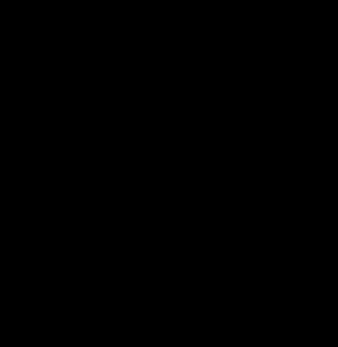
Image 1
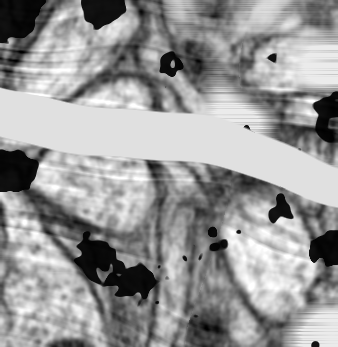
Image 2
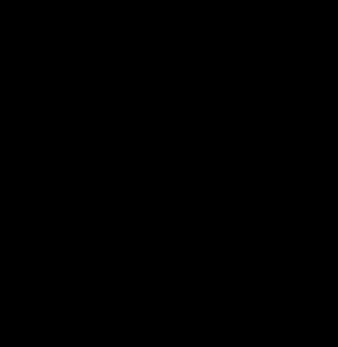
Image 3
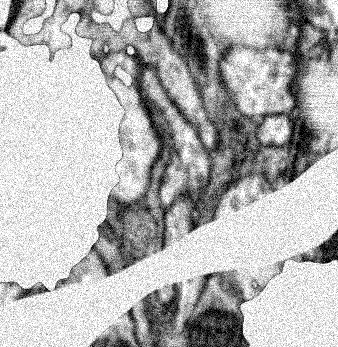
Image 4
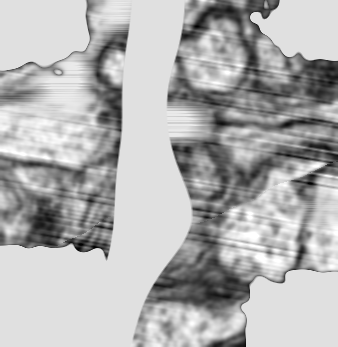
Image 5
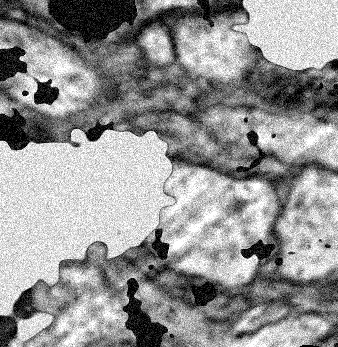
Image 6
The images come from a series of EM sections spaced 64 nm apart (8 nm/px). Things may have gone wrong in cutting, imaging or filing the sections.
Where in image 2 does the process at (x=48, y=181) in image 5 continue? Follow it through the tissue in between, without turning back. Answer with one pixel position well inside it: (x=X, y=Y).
(x=247, y=332)

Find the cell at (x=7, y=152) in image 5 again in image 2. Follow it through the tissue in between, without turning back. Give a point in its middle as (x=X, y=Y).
(x=280, y=261)

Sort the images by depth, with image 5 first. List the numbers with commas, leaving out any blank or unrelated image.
5, 2, 4, 6

